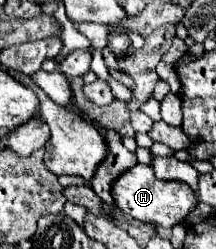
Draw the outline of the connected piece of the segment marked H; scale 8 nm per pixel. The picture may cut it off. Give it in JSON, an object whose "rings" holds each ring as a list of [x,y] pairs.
{"rings":[[[135,164],[133,168],[125,170],[111,186],[111,196],[115,200],[115,208],[143,224],[173,228],[183,222],[183,218],[197,206],[197,196],[193,190],[183,182],[163,182],[155,178],[151,164]]]}

